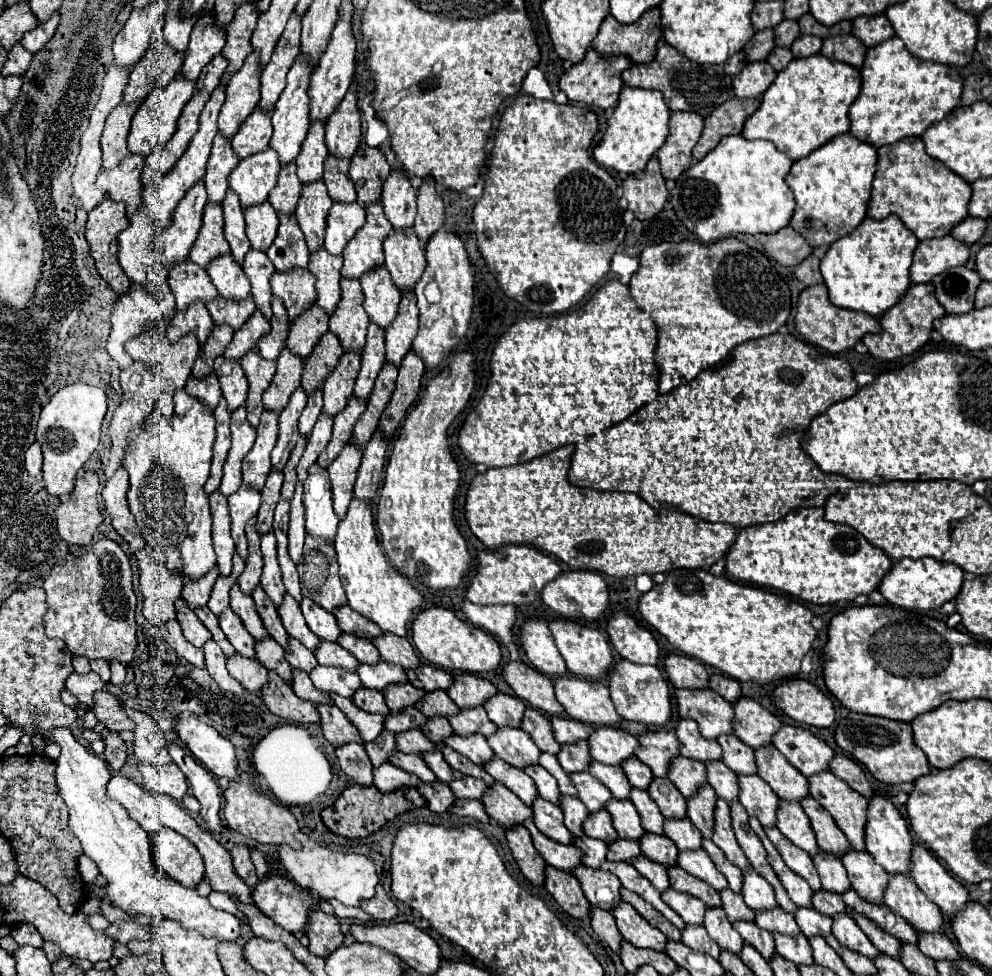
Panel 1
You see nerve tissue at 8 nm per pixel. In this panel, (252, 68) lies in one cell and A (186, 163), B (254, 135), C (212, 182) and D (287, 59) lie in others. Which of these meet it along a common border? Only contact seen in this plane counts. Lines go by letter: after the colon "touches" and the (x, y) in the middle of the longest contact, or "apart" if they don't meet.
A: touches (220, 108)
B: touches (243, 121)
C: touches (224, 136)
D: touches (260, 86)

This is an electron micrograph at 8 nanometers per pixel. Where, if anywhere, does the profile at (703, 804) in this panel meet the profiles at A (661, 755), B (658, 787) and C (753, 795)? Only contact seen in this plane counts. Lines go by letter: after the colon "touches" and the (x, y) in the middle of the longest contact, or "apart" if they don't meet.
A: apart
B: touches (685, 809)
C: apart

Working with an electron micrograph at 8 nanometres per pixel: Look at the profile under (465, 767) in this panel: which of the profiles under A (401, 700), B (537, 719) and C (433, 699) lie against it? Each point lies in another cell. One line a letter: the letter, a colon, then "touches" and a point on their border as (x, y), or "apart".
A: apart
B: apart
C: apart

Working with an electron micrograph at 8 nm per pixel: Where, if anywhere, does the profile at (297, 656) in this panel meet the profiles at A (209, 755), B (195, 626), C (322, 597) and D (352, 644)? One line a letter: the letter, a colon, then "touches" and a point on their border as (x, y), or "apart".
A: apart
B: apart
C: apart
D: apart

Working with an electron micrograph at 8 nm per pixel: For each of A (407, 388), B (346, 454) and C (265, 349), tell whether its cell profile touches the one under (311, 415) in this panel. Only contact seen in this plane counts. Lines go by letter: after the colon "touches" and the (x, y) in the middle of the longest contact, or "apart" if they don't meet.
A: apart
B: apart
C: apart

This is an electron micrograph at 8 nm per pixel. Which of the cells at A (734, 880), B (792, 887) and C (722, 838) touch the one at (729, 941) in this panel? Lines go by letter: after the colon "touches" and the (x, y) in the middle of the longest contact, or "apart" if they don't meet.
A: apart
B: apart
C: apart

